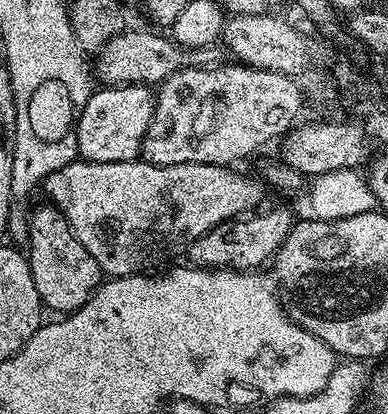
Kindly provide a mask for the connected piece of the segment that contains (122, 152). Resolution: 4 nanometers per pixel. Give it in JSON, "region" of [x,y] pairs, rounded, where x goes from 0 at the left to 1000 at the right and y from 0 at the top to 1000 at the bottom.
{"region":[[[309,205],[255,210],[245,227],[227,232],[198,278],[191,338],[211,386],[250,394],[345,389],[361,377],[369,329],[399,266],[392,217],[374,205]]]}

